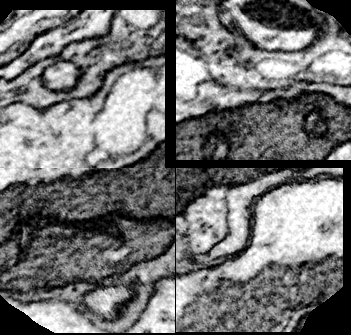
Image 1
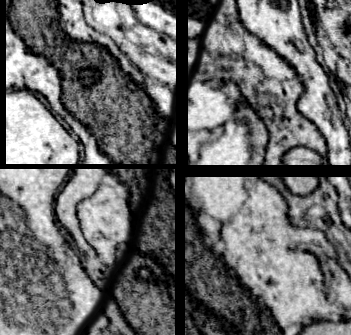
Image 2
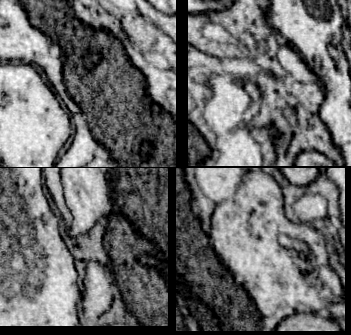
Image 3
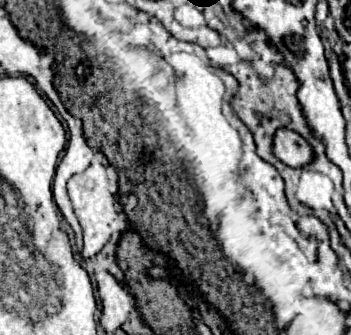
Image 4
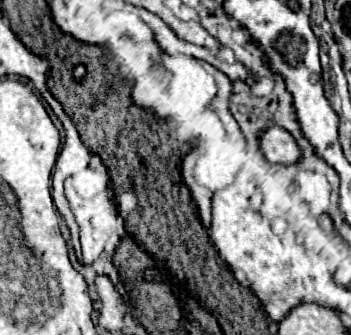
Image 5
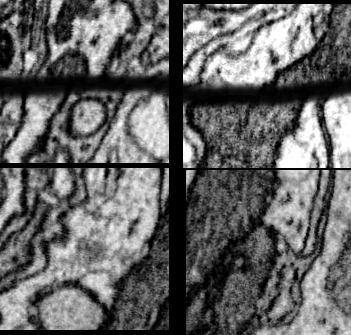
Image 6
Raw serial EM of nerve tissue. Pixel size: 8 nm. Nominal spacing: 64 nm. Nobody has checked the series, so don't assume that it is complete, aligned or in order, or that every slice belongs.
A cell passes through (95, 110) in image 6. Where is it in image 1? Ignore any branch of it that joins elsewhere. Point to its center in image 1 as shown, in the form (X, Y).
(63, 75)

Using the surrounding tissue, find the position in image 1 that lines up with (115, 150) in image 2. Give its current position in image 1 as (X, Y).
(244, 178)

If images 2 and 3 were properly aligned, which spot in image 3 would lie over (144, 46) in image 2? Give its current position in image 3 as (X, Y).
(156, 30)

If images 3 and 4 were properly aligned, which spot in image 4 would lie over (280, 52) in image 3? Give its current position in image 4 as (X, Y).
(258, 37)

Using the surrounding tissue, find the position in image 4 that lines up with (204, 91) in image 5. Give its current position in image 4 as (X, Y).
(205, 90)

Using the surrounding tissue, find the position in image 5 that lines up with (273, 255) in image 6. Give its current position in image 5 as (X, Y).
(112, 270)

